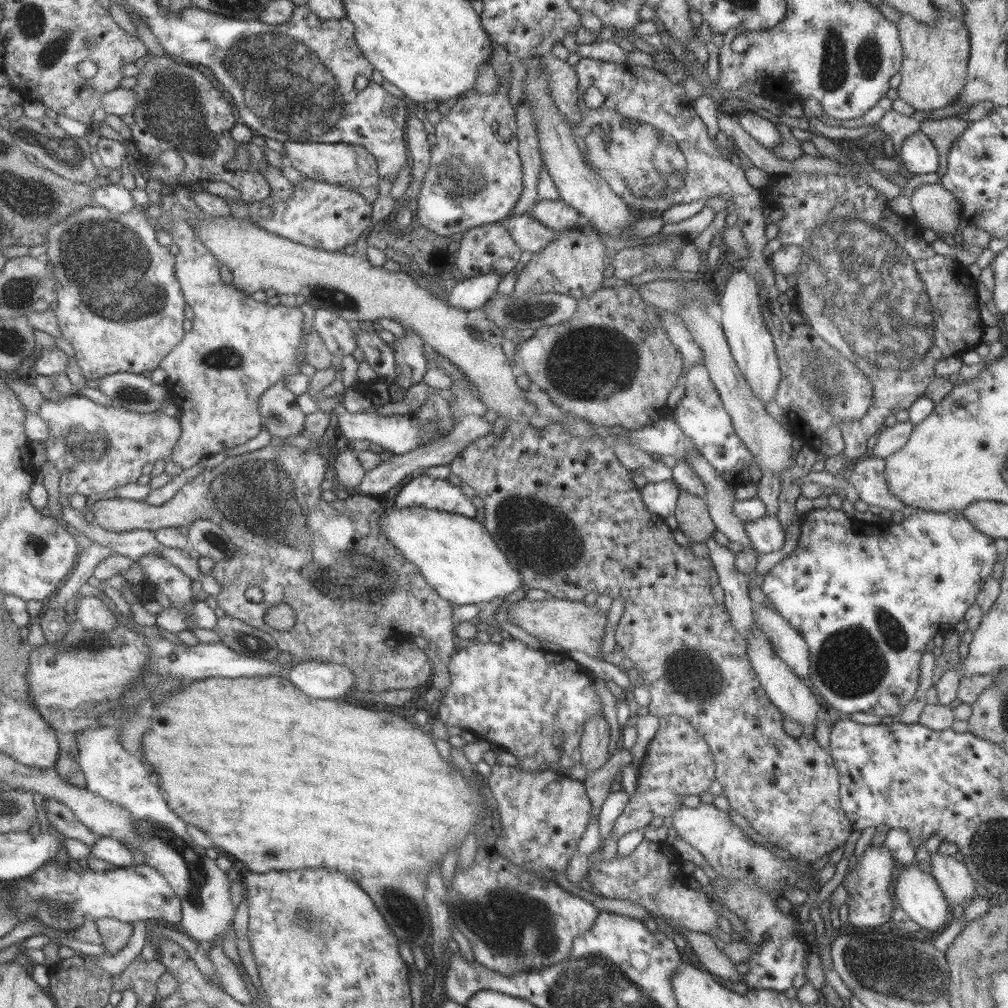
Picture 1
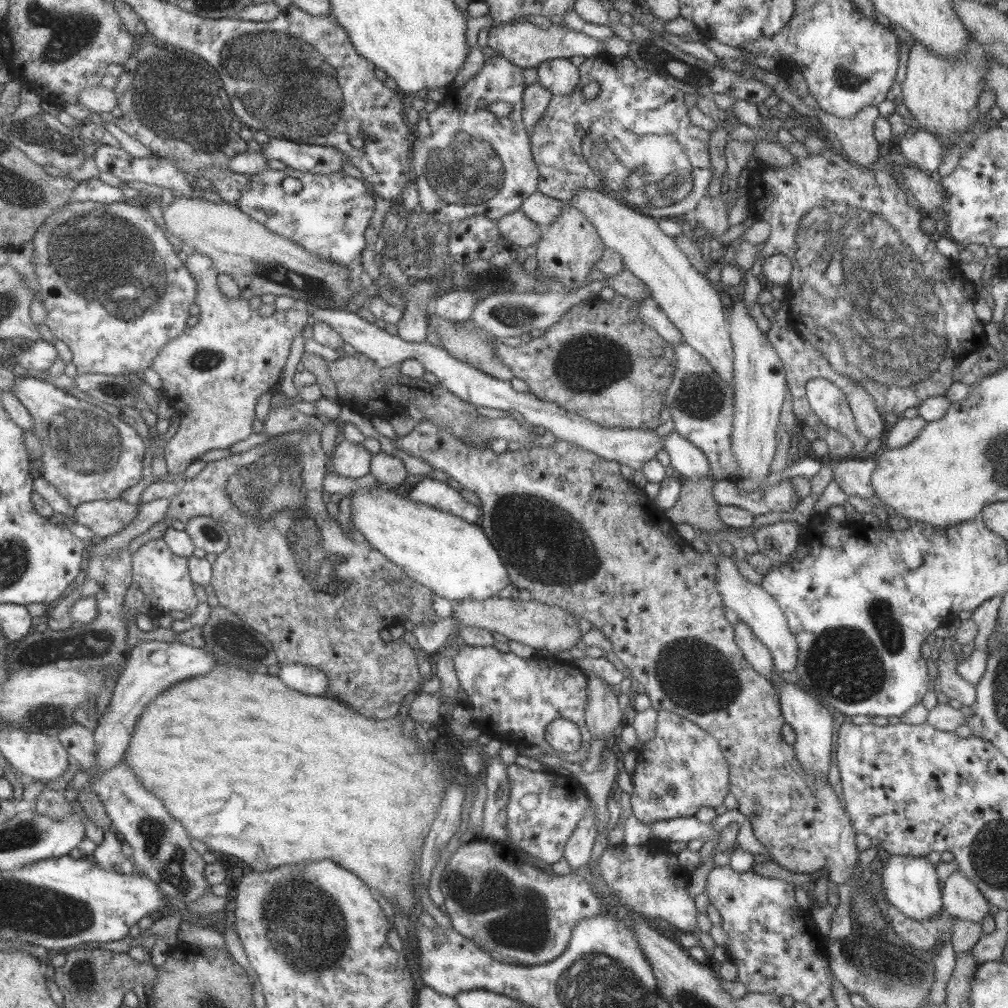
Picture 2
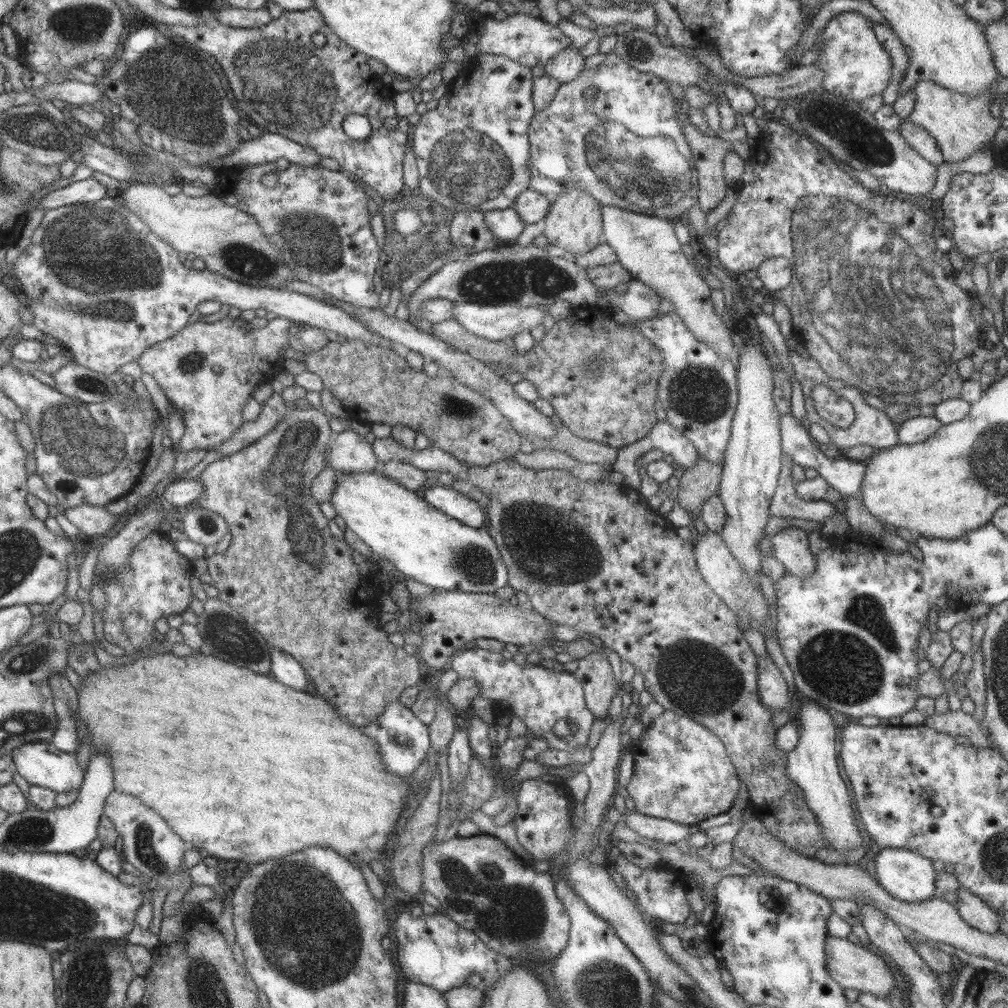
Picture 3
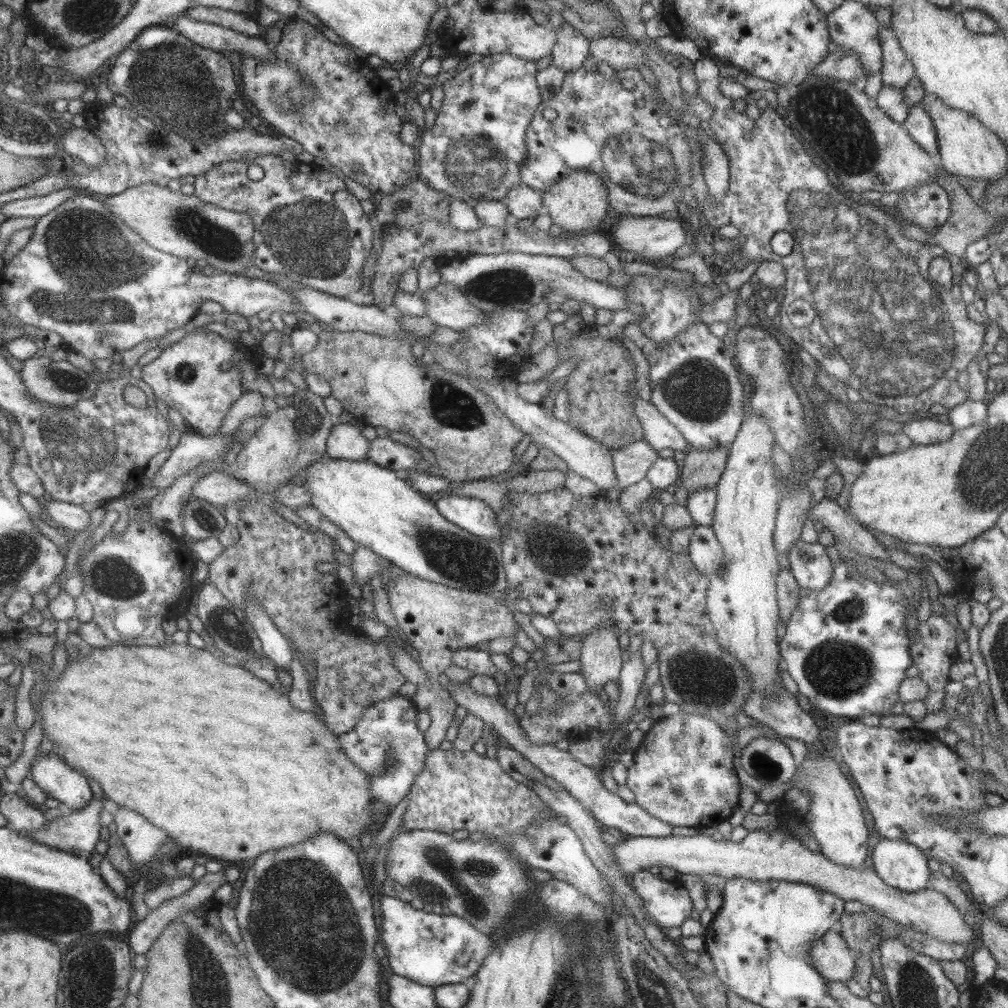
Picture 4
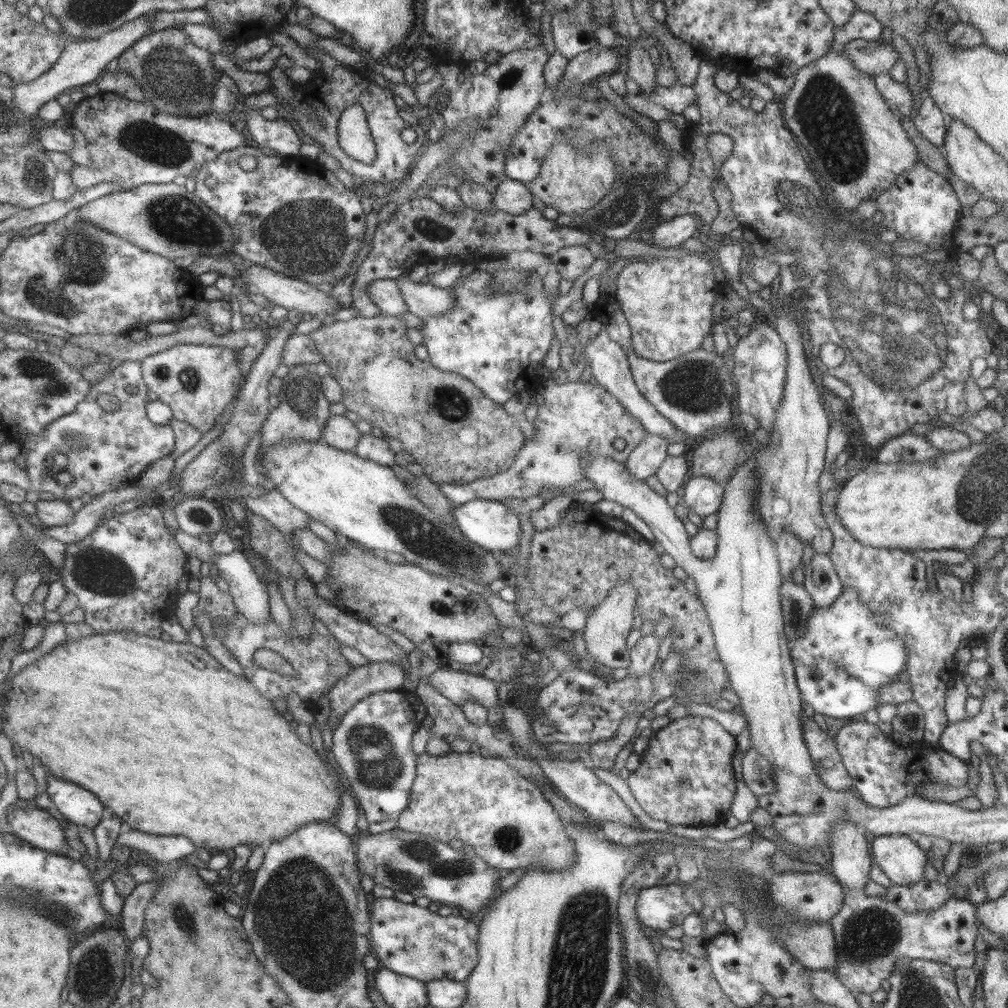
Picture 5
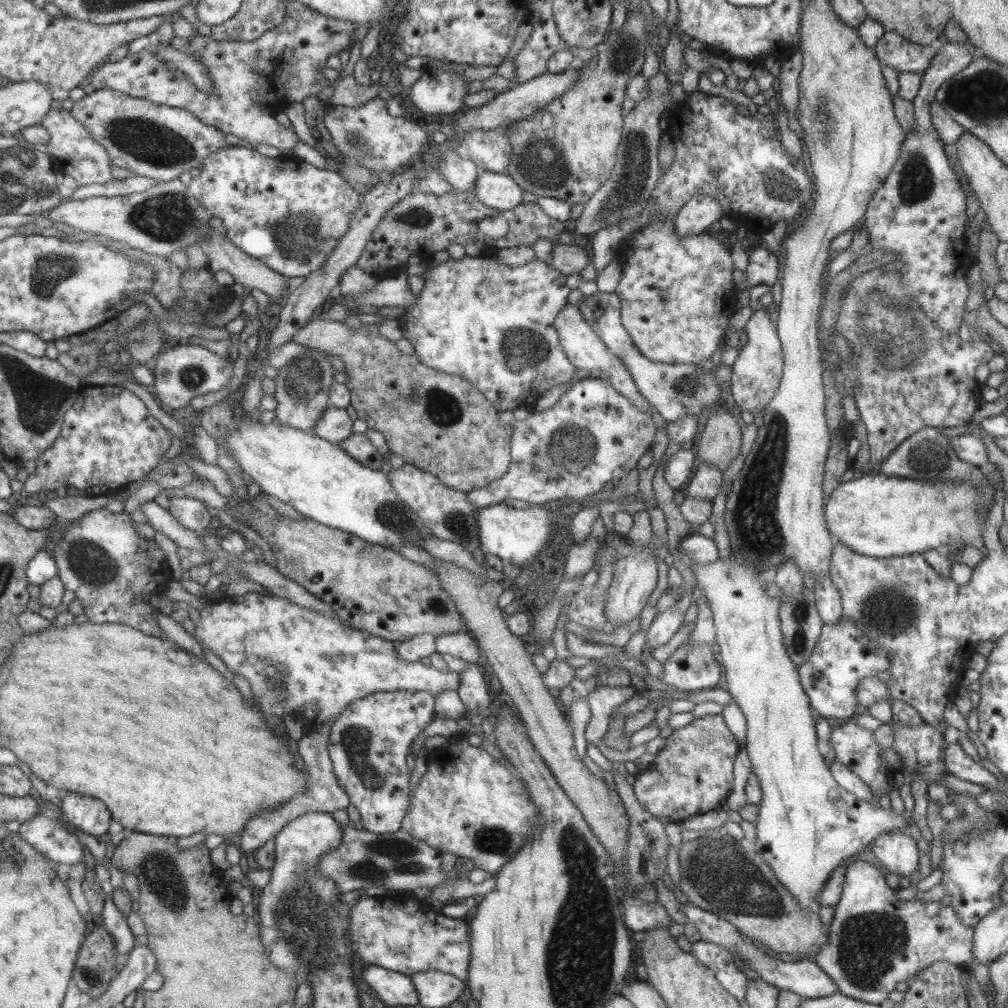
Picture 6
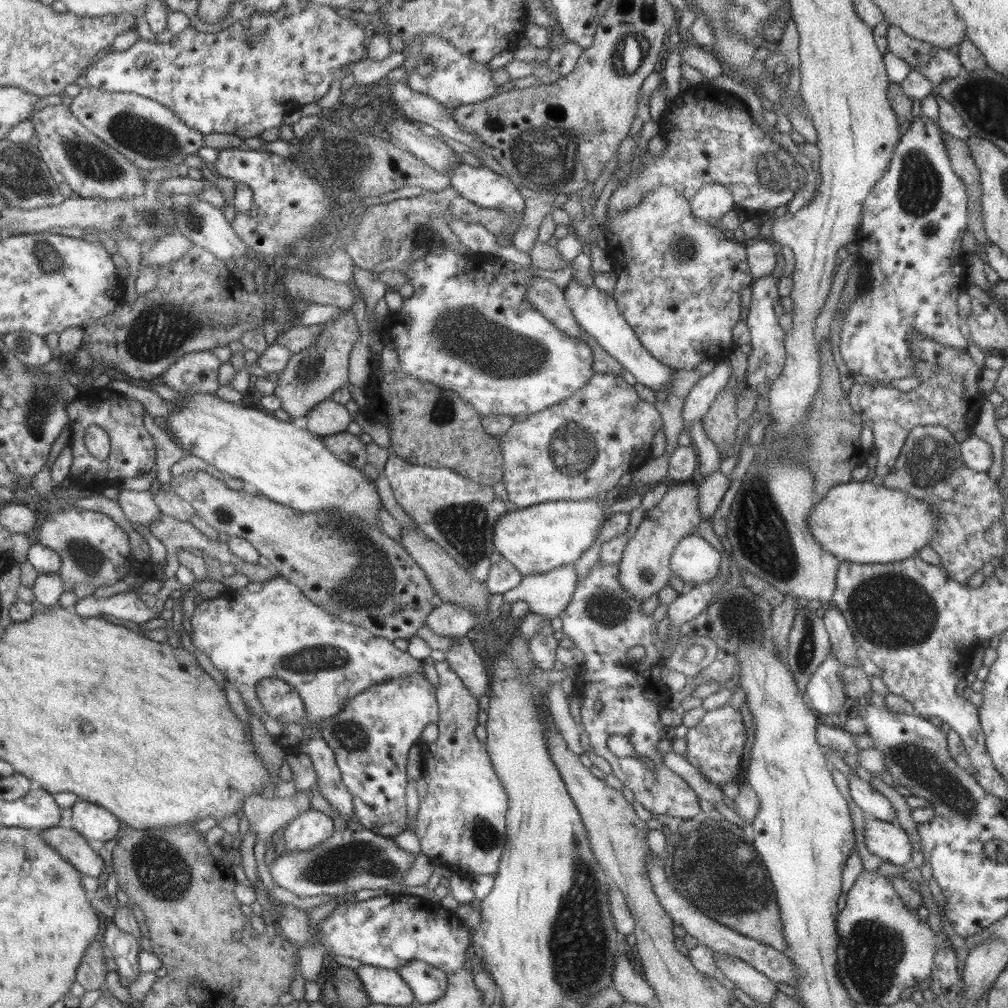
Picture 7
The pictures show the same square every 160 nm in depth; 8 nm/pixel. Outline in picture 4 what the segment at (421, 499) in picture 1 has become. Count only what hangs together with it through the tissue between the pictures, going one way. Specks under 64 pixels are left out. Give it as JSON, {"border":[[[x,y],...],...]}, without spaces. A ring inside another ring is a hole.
{"border":[[[444,494],[434,502],[439,514],[455,526],[479,536],[495,540],[499,538],[499,527],[495,524],[497,513],[482,500],[466,496]]]}

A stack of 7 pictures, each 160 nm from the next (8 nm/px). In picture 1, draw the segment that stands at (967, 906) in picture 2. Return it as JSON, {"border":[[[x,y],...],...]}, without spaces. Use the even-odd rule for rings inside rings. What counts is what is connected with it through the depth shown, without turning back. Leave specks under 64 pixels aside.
{"border":[[[937,853],[930,854],[928,858],[931,867],[931,877],[939,885],[945,900],[951,907],[962,904],[967,906],[975,893],[975,883],[968,874],[963,861],[957,861],[953,856]]]}

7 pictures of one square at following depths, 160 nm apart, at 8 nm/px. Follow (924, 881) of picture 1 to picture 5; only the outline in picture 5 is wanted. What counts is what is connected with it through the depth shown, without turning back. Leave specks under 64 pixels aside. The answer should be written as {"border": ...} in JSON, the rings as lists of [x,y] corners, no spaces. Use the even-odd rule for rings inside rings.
{"border":[[[881,835],[871,842],[873,862],[891,883],[911,885],[923,880],[923,869],[928,858],[919,848],[915,837]]]}

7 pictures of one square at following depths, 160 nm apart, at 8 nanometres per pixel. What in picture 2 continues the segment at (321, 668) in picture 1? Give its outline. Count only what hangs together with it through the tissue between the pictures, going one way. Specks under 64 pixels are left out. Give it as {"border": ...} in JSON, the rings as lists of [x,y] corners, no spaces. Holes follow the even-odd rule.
{"border":[[[283,664],[276,674],[289,688],[309,696],[327,695],[330,684],[325,673],[311,666]]]}

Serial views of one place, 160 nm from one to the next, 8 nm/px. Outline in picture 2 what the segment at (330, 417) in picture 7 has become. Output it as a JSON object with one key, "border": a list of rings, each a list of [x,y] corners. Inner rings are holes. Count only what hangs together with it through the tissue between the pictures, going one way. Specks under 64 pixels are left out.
{"border":[[[343,439],[332,452],[330,463],[335,474],[356,479],[369,473],[371,455],[362,444],[355,445]]]}

